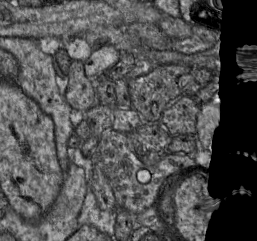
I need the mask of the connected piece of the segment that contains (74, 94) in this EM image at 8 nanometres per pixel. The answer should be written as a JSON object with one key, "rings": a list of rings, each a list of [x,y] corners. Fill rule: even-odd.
{"rings":[[[73,60],[67,75],[68,85],[64,94],[72,109],[85,112],[99,104],[96,89],[85,74],[84,62]]]}

